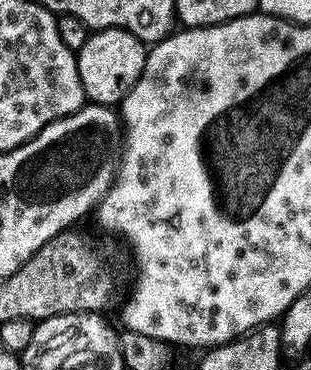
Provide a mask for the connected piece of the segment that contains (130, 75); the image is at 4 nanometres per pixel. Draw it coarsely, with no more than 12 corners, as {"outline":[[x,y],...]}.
{"outline":[[124,28],[93,31],[76,52],[84,95],[116,106],[149,49]]}

